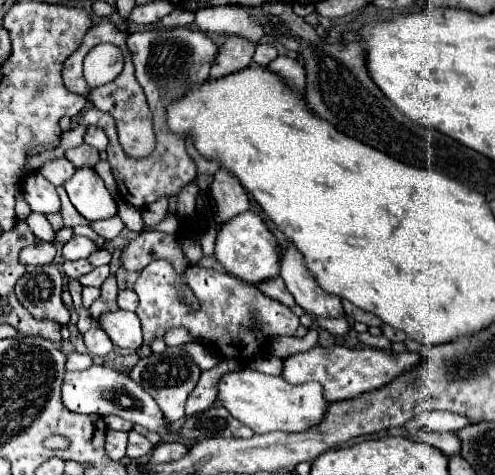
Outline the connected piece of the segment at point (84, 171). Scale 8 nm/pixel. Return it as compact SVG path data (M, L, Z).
M81 167L63 185L73 207L87 219L109 219L117 215L117 203L105 189L101 177L91 167Z

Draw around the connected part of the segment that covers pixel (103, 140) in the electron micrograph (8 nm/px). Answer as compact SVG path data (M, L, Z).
M89 125L87 131L85 131L85 143L95 147L99 153L103 153L105 147L107 147L107 135L105 135L105 131L101 127Z

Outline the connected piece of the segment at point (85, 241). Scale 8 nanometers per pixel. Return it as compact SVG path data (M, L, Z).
M73 235L65 245L63 245L63 257L65 259L87 259L97 251L97 243L89 237Z

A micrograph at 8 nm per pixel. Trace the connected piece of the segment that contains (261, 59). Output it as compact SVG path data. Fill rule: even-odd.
M257 45L253 61L259 65L269 65L273 61L273 57L277 57L277 49L273 45Z

